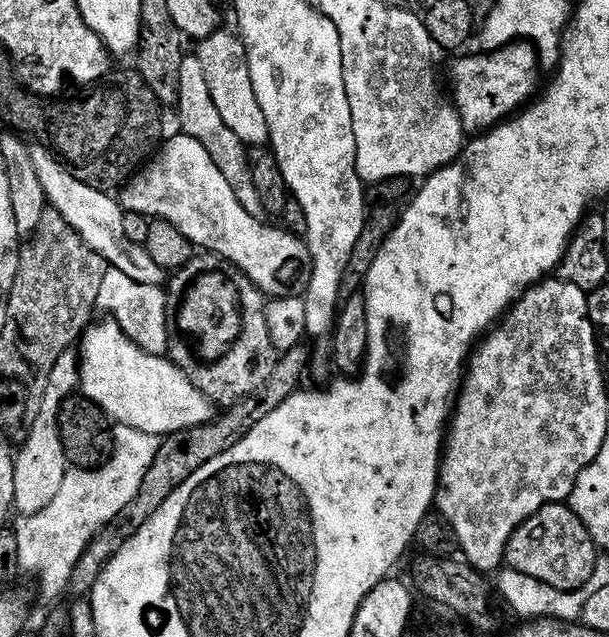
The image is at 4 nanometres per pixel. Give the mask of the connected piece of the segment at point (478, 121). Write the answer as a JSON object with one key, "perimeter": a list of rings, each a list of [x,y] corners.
{"perimeter":[[[513,41],[503,47],[494,55],[469,55],[453,67],[452,98],[466,128],[488,128],[492,111],[520,108],[521,99],[527,98],[537,87],[539,60],[536,46],[532,51],[525,51],[525,41]]]}

